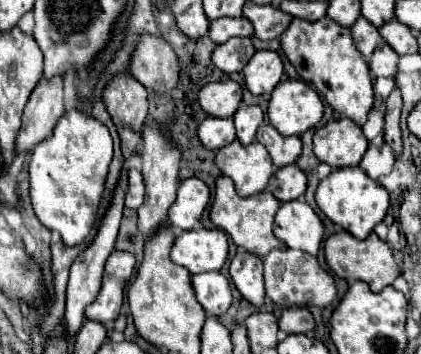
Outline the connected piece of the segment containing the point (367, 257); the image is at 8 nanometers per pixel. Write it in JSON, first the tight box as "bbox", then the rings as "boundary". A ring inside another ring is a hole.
{"bbox":[324,231,400,291],"boundary":[[[340,231],[330,235],[324,241],[324,255],[326,255],[326,263],[328,267],[342,279],[350,281],[350,279],[362,279],[370,285],[372,291],[382,291],[384,287],[392,285],[394,279],[400,275],[400,267],[394,261],[392,249],[378,239],[376,233],[370,233],[368,239],[360,241],[354,235],[350,235],[348,231]]]}

